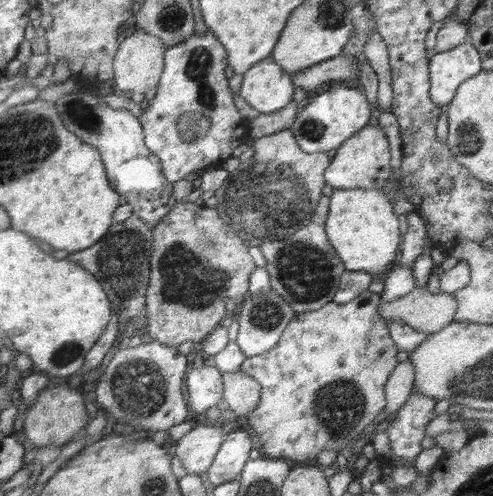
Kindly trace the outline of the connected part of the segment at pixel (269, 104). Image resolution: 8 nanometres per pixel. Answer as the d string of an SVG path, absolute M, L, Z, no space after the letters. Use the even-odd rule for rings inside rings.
M269 57L243 74L241 96L262 114L276 112L292 100L290 75Z

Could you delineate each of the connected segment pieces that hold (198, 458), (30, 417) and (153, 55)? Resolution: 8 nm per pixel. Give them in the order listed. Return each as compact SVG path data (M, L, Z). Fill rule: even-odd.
M198 424L176 442L173 454L177 455L190 475L210 472L214 461L230 430L229 424Z
M59 385L42 391L37 403L28 409L26 416L24 434L38 447L50 446L50 444L64 447L71 440L81 436L86 424L90 422L90 414L84 396L78 388L70 388L68 385Z
M146 30L137 31L121 43L115 63L115 83L119 93L135 92L146 93L152 88L158 88L166 71L166 54L169 51L165 40L160 36L152 35Z

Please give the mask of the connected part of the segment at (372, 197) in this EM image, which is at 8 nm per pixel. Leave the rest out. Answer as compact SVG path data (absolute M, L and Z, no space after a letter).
M333 189L331 196L330 220L325 220L325 232L330 232L330 244L344 261L345 269L381 277L398 254L400 246L398 218L392 210L392 204L388 202L388 197L379 189Z

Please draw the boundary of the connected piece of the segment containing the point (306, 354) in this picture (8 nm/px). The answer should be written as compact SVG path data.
M369 289L361 292L356 299L350 300L346 304L338 304L330 302L317 311L307 313L298 313L298 320L294 320L294 324L290 324L290 328L286 329L286 336L281 336L277 346L266 351L262 355L254 355L253 358L245 358L242 363L241 370L248 376L255 378L262 387L259 403L254 410L247 414L248 424L251 426L251 432L256 440L257 447L266 457L274 457L278 459L292 459L298 462L304 462L307 458L316 458L316 455L322 450L342 450L349 446L351 440L357 439L362 434L362 430L382 412L382 408L386 406L386 394L384 394L384 386L388 382L388 377L396 368L398 360L396 360L397 343L390 335L390 328L386 320L382 318L380 313L380 294L374 293Z

